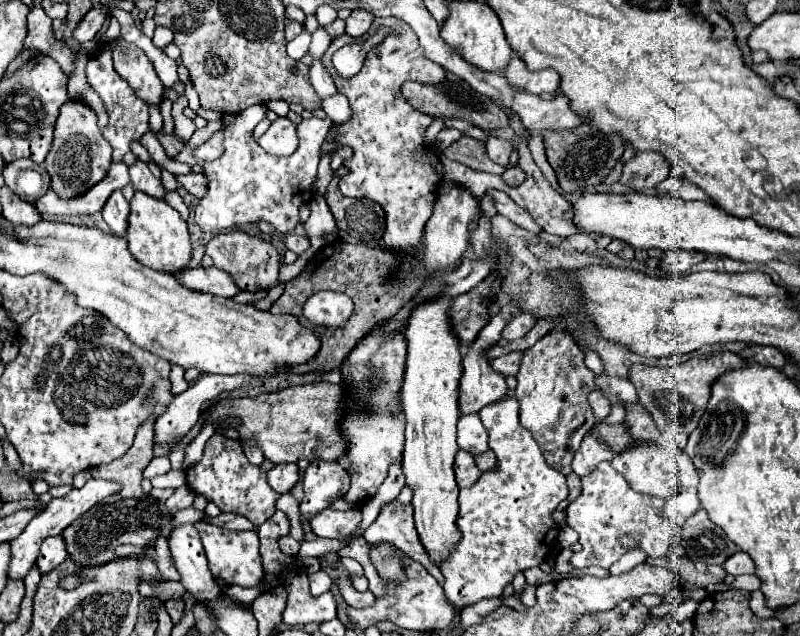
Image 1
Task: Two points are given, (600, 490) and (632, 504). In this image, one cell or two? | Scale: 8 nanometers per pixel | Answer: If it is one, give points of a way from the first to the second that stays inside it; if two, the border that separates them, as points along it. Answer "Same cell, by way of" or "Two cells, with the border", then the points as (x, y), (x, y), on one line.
Same cell, by way of (607, 487)

